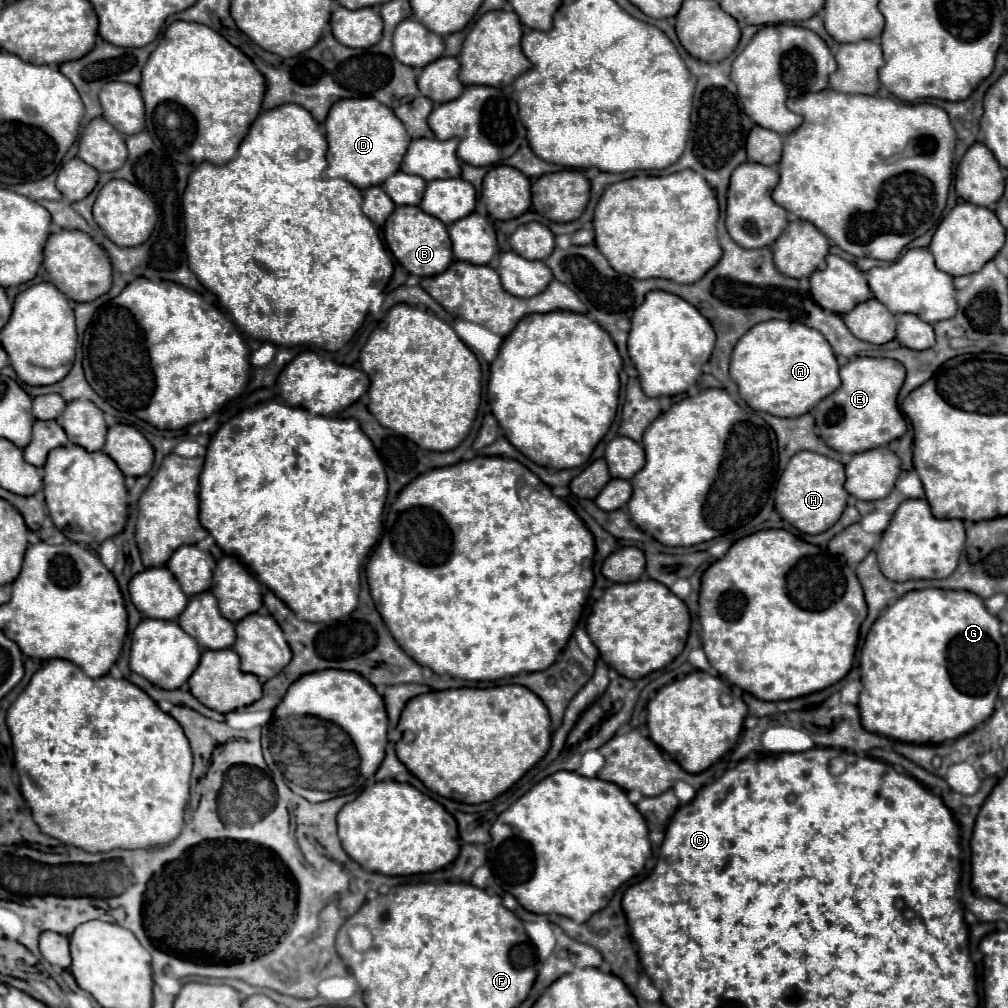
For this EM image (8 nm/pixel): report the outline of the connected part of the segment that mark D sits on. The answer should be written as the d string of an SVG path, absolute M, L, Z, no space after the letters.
M362 97L340 99L332 105L326 119L326 143L326 175L346 179L358 189L368 189L372 185L382 185L400 169L402 157L410 145L410 137L402 121L386 105L382 105L374 97Z

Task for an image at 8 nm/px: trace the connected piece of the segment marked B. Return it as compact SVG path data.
M397 206L384 225L384 239L392 251L392 255L406 267L412 275L432 277L444 273L452 263L452 243L448 237L448 229L436 217L424 213L419 206Z

